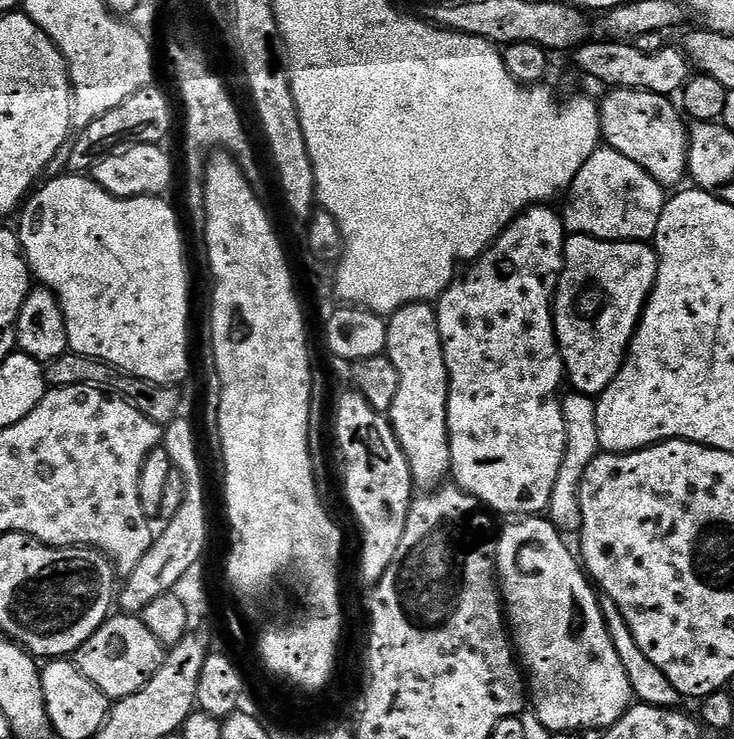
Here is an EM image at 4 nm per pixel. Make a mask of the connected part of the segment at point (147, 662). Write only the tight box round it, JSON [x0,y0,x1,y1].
[74,614,165,702]

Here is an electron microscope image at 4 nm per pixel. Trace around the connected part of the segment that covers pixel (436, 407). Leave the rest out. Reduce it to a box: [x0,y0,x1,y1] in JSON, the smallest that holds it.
[386,303,452,490]

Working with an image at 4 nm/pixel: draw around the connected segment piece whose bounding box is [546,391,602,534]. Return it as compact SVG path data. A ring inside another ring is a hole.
M573 391L572 396L565 395L562 403L566 418L566 454L562 462L562 470L558 470L558 479L554 482L554 494L550 494L550 502L546 509L547 519L561 534L579 533L582 526L582 502L580 501L580 487L582 478L586 474L586 466L594 462L602 449L599 442L599 414L597 401L590 396L583 396Z

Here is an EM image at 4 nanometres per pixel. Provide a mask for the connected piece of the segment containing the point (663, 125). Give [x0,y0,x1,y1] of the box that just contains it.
[599,88,690,190]

